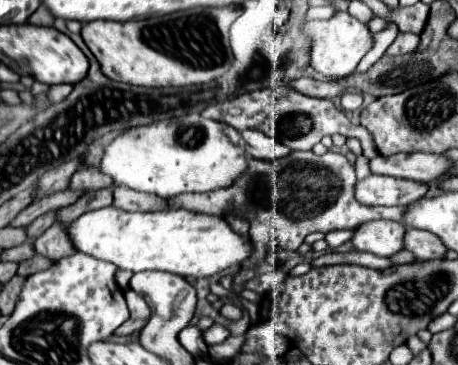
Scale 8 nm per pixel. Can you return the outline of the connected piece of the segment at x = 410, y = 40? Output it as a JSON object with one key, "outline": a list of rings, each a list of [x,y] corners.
{"outline":[[[398,33],[394,43],[388,47],[386,55],[406,55],[406,53],[412,53],[412,51],[416,51],[418,43],[420,43],[418,35],[414,35],[414,33],[408,33],[408,35]]]}

